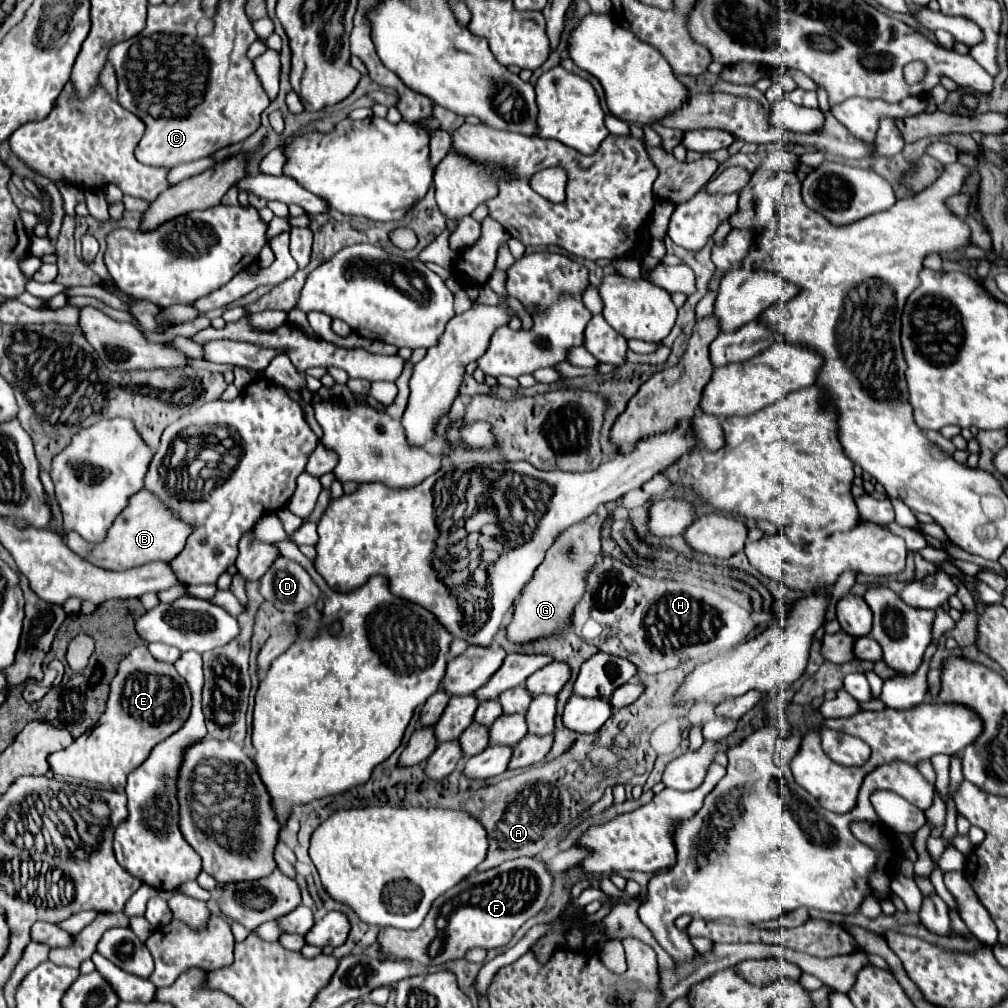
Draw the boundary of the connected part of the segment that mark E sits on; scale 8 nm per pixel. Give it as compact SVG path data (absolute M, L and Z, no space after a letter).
M146 645L134 647L118 667L118 673L110 685L106 711L98 723L90 733L74 739L68 749L52 753L48 763L56 775L72 775L100 785L110 785L114 789L124 789L128 773L142 765L160 741L184 725L190 707L190 689L174 665L156 661Z

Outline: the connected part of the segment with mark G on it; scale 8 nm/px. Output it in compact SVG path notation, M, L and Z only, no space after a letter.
M576 523L560 537L556 543L550 547L546 553L546 559L542 565L536 569L532 581L526 585L522 599L518 601L514 609L514 619L508 625L508 639L514 643L524 643L532 641L538 637L552 635L556 631L562 631L576 607L576 603L584 595L584 573L590 571L600 555L600 527L602 523L588 525L588 523Z

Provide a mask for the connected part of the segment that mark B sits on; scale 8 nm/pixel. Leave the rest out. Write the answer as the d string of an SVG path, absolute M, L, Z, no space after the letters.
M144 489L134 497L130 497L128 507L118 515L118 519L108 531L108 537L102 543L86 543L78 533L68 531L66 545L76 555L80 555L82 559L90 561L96 567L110 571L124 571L150 561L172 561L172 557L176 557L184 549L186 539L190 537L192 531L194 527L190 523L186 523L178 513L166 507L156 495Z

